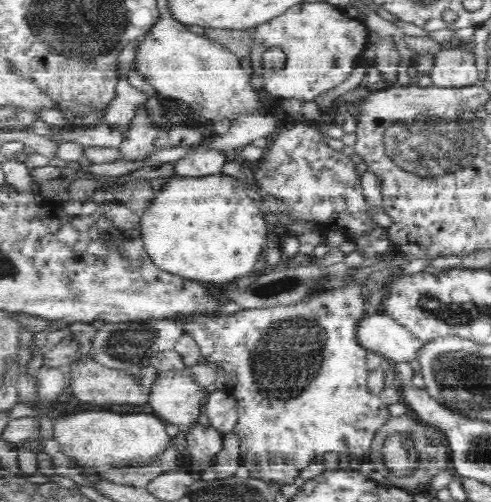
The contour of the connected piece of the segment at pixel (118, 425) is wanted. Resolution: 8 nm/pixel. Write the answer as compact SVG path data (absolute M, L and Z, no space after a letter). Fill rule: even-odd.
M85 410L73 412L58 419L52 419L54 433L51 440L63 445L64 454L70 456L81 466L88 469L111 471L113 468L128 467L133 464L145 464L153 455L161 453L171 441L166 433L166 423L151 414L117 414L109 410Z

